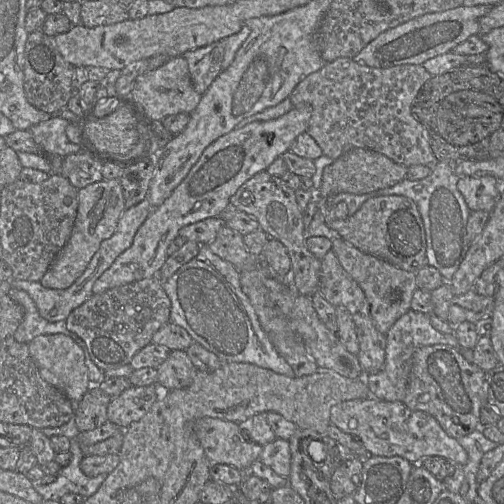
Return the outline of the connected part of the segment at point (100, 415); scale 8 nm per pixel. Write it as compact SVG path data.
M92 385L83 398L75 403L75 422L78 430L91 431L106 423L107 409L111 399L98 385Z

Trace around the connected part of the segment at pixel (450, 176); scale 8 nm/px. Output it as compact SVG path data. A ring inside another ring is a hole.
M439 161L431 173L423 179L409 180L405 178L393 186L365 194L339 193L330 197L327 200L327 205L331 208L343 201L348 206L348 215L351 216L358 211L365 201L372 197L401 195L410 198L416 203L424 223L427 242L427 264L438 269L445 282L449 283L472 244L469 242L466 231L471 211L463 195L458 190L457 183L459 178L453 170L453 164Z

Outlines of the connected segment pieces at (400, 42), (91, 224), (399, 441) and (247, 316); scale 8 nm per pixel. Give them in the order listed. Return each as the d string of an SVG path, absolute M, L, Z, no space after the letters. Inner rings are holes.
M492 5L464 6L442 12L427 13L380 33L352 59L360 65L388 68L403 64L420 64L450 52L473 35L479 35L479 19Z
M118 179L101 180L78 189L78 209L71 235L40 283L45 288L67 289L86 270L103 240L110 238L125 210L122 186Z
M373 396L343 401L331 408L330 421L343 432L358 436L372 456L402 457L412 464L430 456L444 457L461 465L468 461L468 454L458 440L449 436L432 415L411 410L403 402L384 401Z
M201 245L196 257L180 267L171 277L162 281L162 287L171 302L170 322L187 330L196 342L214 353L223 363L245 362L294 377L292 367L278 353L261 327L248 296L242 291L239 273L232 263L214 254L207 245Z

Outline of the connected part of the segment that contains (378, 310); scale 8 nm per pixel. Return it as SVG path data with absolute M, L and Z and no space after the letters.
M341 237L332 240L332 251L338 257L342 267L364 291L377 330L386 334L403 314L411 310L413 293L418 288L416 273L402 270L383 259L362 252Z

